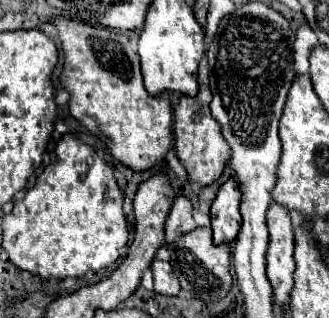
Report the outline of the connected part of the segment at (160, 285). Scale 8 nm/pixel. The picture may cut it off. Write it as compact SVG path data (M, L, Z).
M154 261L152 263L152 271L154 271L154 291L160 295L168 295L174 297L180 291L180 283L172 273L172 267L168 261Z

